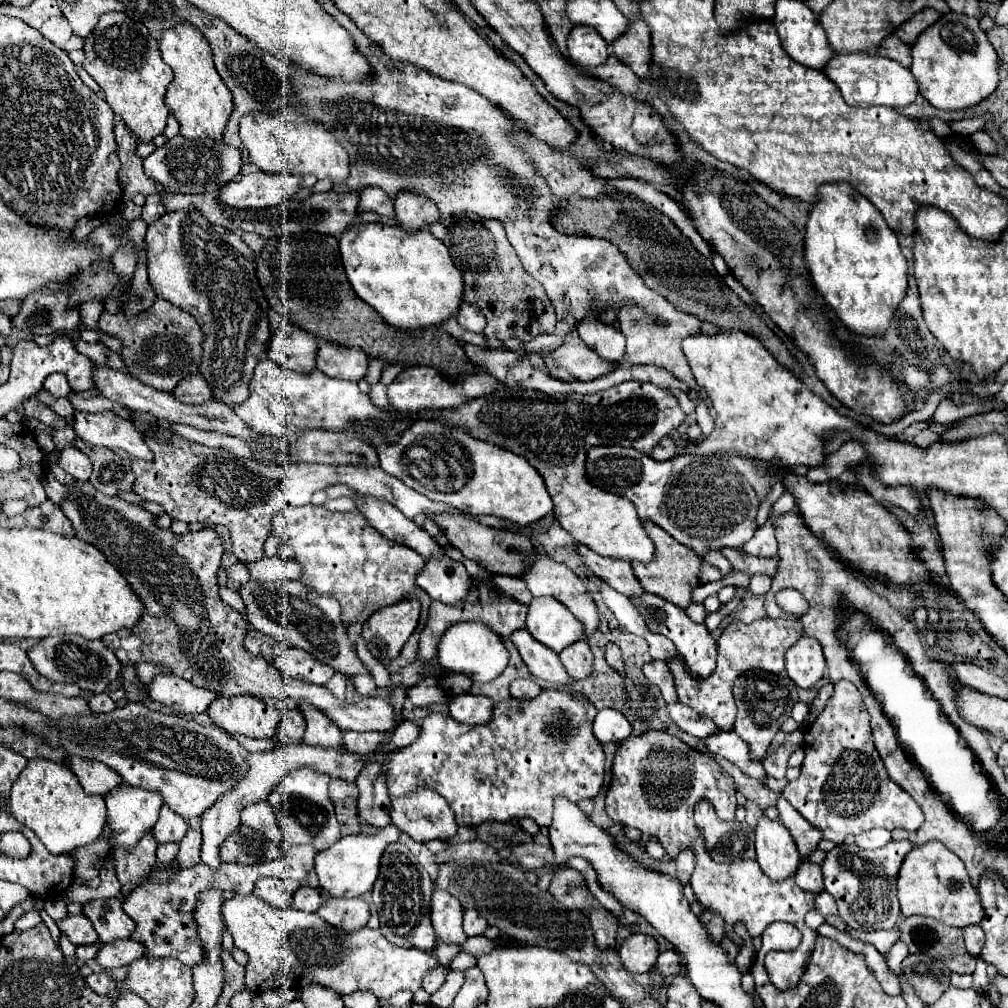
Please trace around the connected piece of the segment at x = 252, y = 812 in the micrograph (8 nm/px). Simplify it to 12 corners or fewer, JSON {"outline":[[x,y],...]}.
{"outline":[[268,800],[240,810],[242,824],[256,828],[274,844],[288,846],[280,836]]}

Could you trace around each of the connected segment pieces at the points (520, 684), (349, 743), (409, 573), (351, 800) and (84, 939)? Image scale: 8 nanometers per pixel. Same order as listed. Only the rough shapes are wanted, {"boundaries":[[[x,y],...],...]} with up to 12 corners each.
{"boundaries":[[[530,678],[510,684],[512,698],[532,700],[542,688]],[[344,732],[344,748],[372,754],[384,742],[382,732]],[[360,512],[274,518],[300,582],[346,626],[404,600],[424,558]],[[330,780],[342,836],[360,834],[356,784]],[[84,914],[58,922],[74,946],[98,942]]]}

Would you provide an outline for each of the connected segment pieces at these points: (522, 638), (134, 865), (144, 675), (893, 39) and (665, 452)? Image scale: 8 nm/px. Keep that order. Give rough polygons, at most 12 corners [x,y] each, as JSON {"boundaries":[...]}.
{"boundaries":[[[528,630],[514,632],[518,648],[528,670],[550,684],[568,686],[560,658],[538,644]],[[148,832],[132,852],[114,854],[120,892],[140,884],[156,862]],[[136,664],[136,672],[144,684],[160,672],[170,672],[156,664]],[[896,34],[888,36],[880,44],[880,56],[912,64],[910,46]],[[664,436],[652,448],[654,460],[668,460],[676,454],[672,438]]]}

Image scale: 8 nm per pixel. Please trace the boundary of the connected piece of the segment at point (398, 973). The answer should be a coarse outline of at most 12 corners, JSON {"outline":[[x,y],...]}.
{"outline":[[226,900],[246,988],[416,992],[438,962],[380,930]]}

